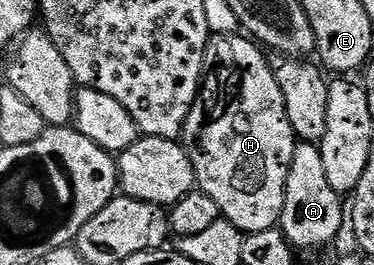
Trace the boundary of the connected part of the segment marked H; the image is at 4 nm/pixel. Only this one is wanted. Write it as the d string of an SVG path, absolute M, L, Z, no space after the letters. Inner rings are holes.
M244 35L213 36L210 49L211 60L212 57L216 60L217 73L207 74L206 88L184 120L182 134L184 150L196 172L196 184L199 192L210 195L210 199L218 203L221 218L234 223L234 227L246 235L275 229L284 210L288 172L298 138L286 115L286 99L282 99L282 87L278 87L273 62L264 58L265 50L255 40Z

